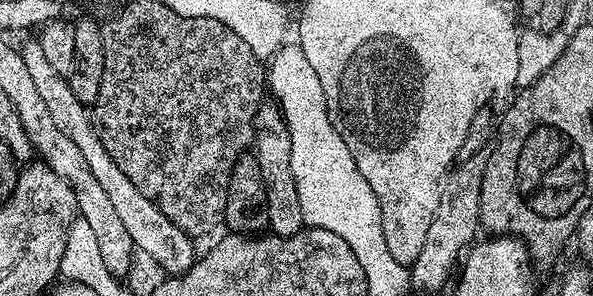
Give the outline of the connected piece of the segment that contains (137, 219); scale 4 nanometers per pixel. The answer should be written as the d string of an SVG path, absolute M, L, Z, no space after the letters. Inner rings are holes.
M31 37L26 43L26 49L24 47L20 51L20 55L38 92L44 97L55 126L68 137L68 141L76 144L76 149L80 149L84 161L88 161L88 169L92 169L92 173L100 181L100 185L104 185L104 191L111 198L112 205L115 206L116 213L120 216L120 221L124 221L124 227L128 229L128 237L132 237L135 248L141 254L143 251L152 262L159 263L166 273L189 271L196 262L195 240L181 231L175 223L168 221L168 217L164 217L164 213L160 213L158 206L152 201L148 201L148 197L144 197L144 193L140 193L136 189L136 185L132 185L132 181L128 181L128 177L124 177L124 173L120 171L116 161L112 161L112 157L108 155L100 141L91 110L86 108L85 104L82 104L74 95L67 76L57 73L56 69L49 64L37 38Z

